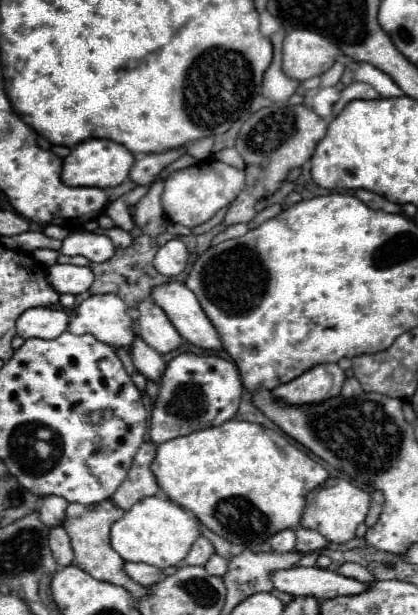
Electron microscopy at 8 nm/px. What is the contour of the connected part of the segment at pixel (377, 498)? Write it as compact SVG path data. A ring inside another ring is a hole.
M373 491L371 493L371 507L369 507L369 513L367 513L367 519L365 519L367 527L375 525L375 521L379 519L381 509L383 509L383 493L381 491Z

